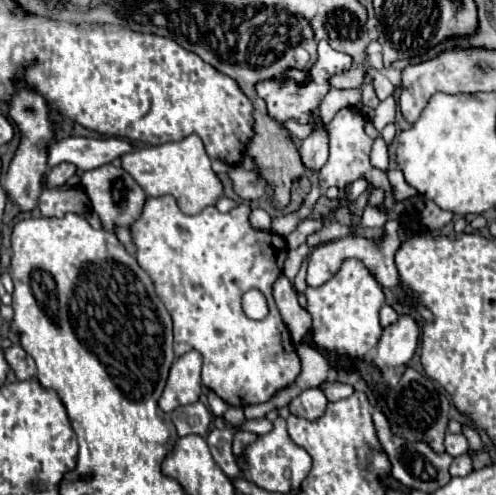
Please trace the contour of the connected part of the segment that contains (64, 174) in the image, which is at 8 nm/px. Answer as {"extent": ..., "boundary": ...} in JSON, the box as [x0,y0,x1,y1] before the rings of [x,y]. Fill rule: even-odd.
{"extent":[47,166,75,188],"boundary":[[[55,166],[47,172],[47,188],[59,188],[63,186],[71,176],[75,174],[75,166]]]}

